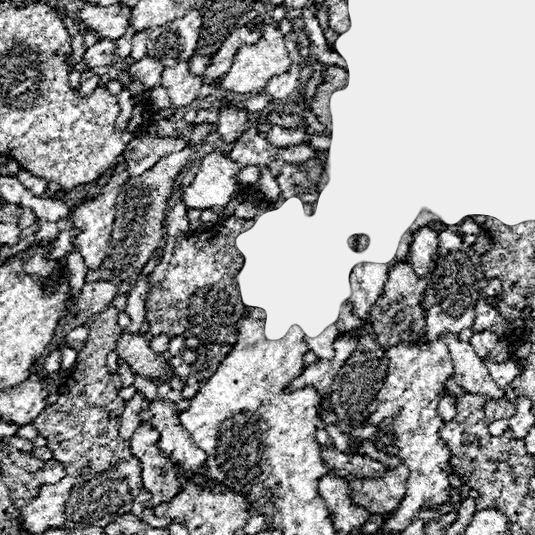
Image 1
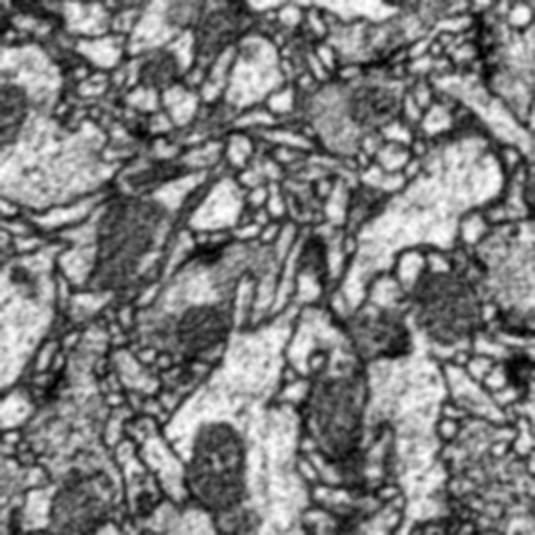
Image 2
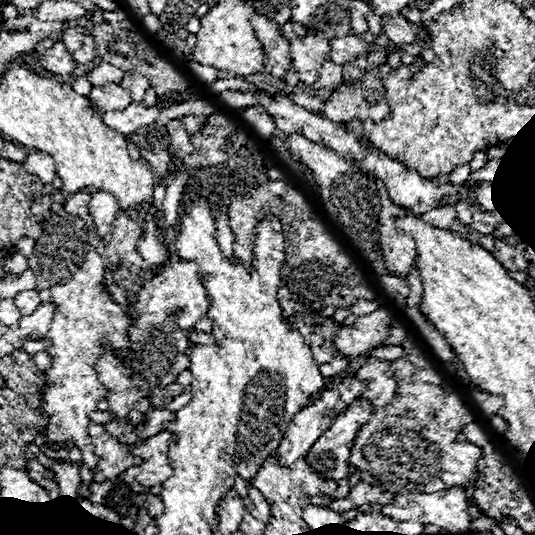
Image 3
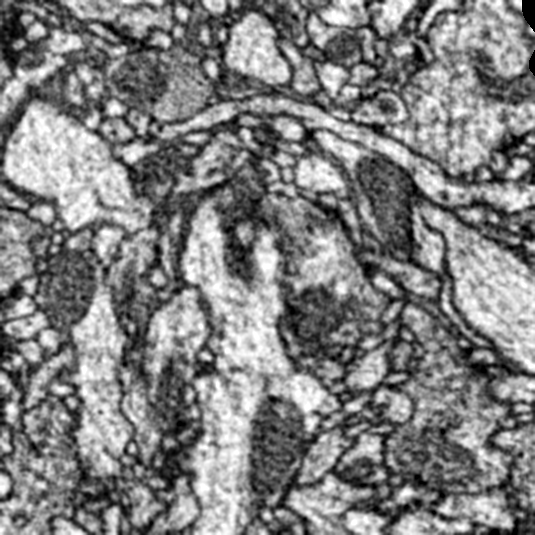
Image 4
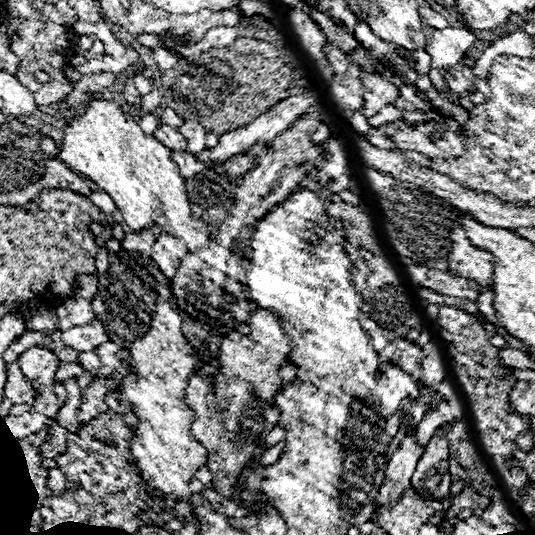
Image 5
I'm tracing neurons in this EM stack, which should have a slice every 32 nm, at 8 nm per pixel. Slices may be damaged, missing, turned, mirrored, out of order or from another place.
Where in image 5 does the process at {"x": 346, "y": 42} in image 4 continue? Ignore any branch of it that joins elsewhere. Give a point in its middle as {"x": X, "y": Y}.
{"x": 395, "y": 62}

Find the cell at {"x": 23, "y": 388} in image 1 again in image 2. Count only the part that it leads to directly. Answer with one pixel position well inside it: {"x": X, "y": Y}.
{"x": 9, "y": 412}

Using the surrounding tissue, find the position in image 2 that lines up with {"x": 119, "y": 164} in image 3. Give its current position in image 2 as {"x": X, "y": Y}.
{"x": 393, "y": 222}

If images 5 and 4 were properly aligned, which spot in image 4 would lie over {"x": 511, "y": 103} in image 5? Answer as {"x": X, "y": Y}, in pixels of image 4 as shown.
{"x": 449, "y": 62}

